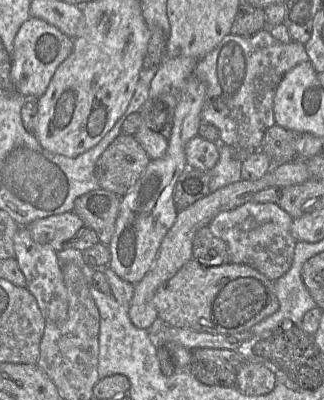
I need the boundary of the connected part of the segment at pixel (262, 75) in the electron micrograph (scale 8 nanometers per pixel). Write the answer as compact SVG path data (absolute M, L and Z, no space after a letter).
M265 28L250 37L239 37L229 34L204 58L199 60L195 75L203 83L206 90L201 109L201 123L214 125L220 132L220 142L235 150L256 151L266 130L275 125L273 100L276 90L284 75L300 63L308 62L305 46L292 41L283 44L276 40Z

